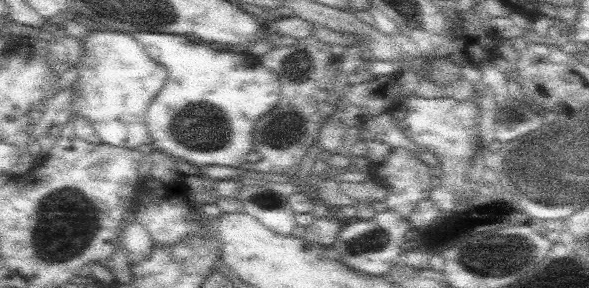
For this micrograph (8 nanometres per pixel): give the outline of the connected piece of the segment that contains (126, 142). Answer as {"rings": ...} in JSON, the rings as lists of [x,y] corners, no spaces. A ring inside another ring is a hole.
{"rings":[[[95,32],[81,43],[85,51],[75,65],[79,76],[73,83],[77,100],[71,114],[89,121],[103,143],[139,149],[147,158],[156,148],[146,124],[147,109],[165,86],[168,69],[151,60],[131,32]]]}

